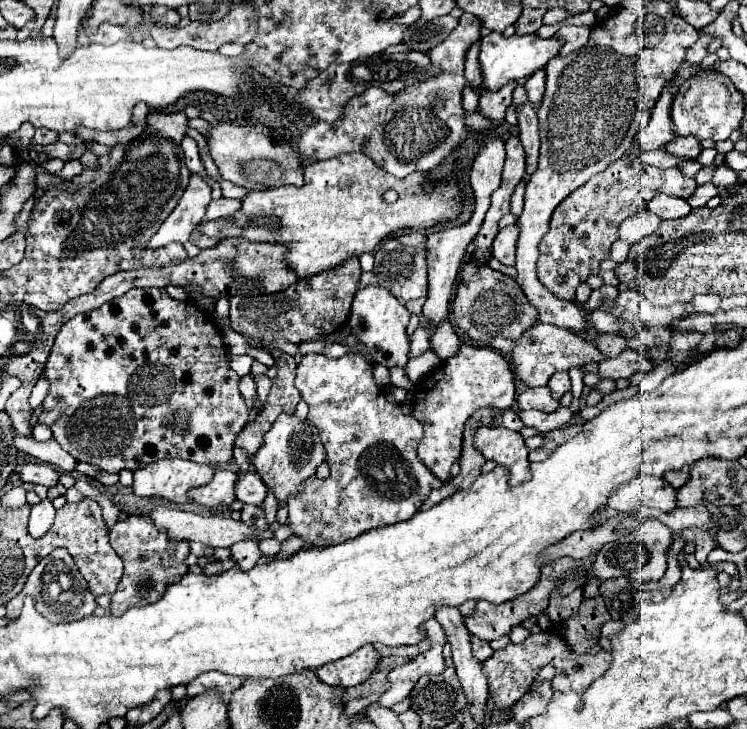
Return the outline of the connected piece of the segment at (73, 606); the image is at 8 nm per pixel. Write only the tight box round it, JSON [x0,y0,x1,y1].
[6,549,96,621]

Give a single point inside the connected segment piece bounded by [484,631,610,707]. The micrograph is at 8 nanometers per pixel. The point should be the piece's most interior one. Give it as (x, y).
(511, 671)

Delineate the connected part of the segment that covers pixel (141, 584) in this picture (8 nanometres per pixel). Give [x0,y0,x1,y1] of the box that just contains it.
[110,515,188,615]

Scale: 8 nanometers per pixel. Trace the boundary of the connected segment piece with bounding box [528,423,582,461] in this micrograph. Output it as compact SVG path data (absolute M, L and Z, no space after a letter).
M574 423L574 425L568 425L568 427L562 427L562 429L554 429L550 433L546 433L546 443L536 449L536 451L530 451L528 459L530 461L544 461L550 453L554 453L554 449L562 443L566 443L570 437L574 437L578 431L582 429L580 423Z

